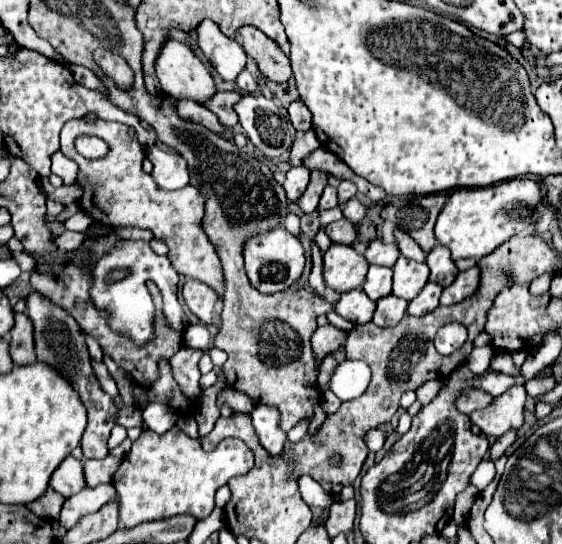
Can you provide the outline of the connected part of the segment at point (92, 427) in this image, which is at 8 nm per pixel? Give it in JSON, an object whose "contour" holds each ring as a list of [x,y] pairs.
{"contour":[[[33,291],[27,297],[27,317],[33,321],[33,329],[35,329],[35,353],[37,353],[37,361],[49,365],[51,369],[55,369],[63,379],[67,379],[71,383],[71,387],[79,393],[85,409],[87,409],[87,429],[83,433],[81,439],[81,447],[83,447],[83,455],[85,457],[95,457],[95,459],[103,459],[107,457],[107,439],[111,429],[117,425],[117,411],[119,407],[115,405],[115,401],[101,389],[93,367],[91,367],[91,357],[89,357],[89,349],[85,343],[85,335],[79,327],[79,323],[57,303],[53,303],[51,299],[43,297],[41,293]]]}

